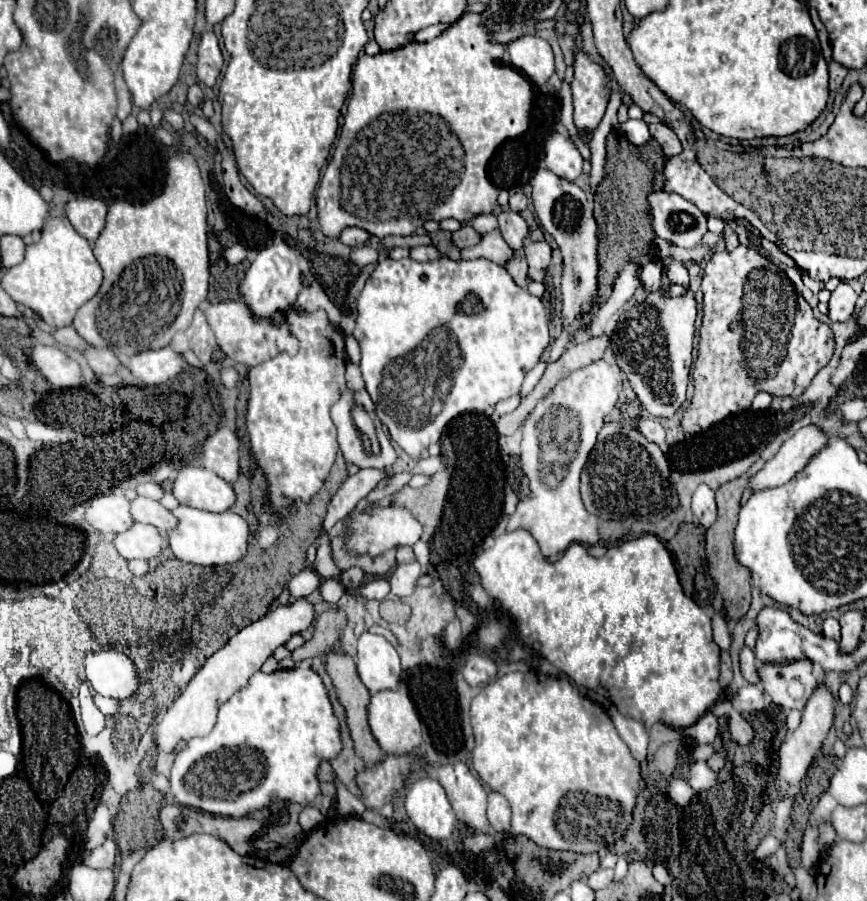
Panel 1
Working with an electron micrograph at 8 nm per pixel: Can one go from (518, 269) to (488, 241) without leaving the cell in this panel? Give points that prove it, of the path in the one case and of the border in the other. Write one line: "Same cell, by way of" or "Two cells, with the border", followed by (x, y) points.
Two cells, with the border (505, 267), (508, 265), (508, 262), (510, 262), (510, 260), (514, 259), (515, 253)

